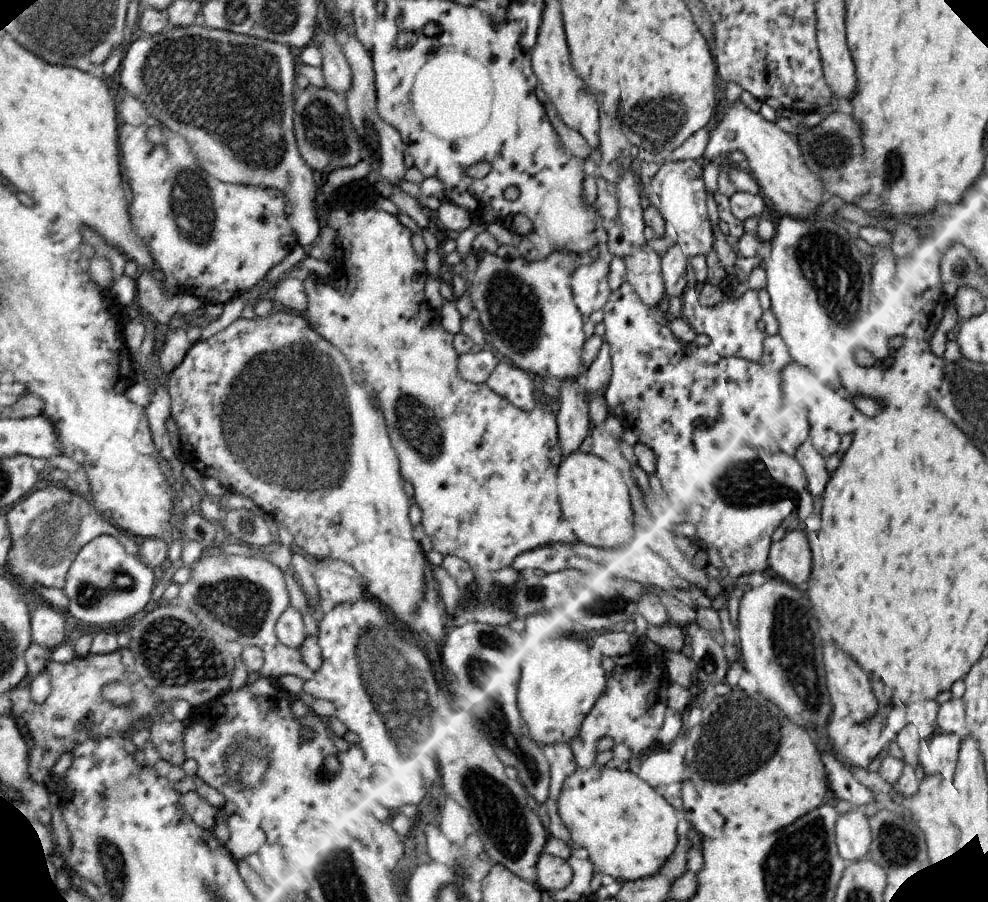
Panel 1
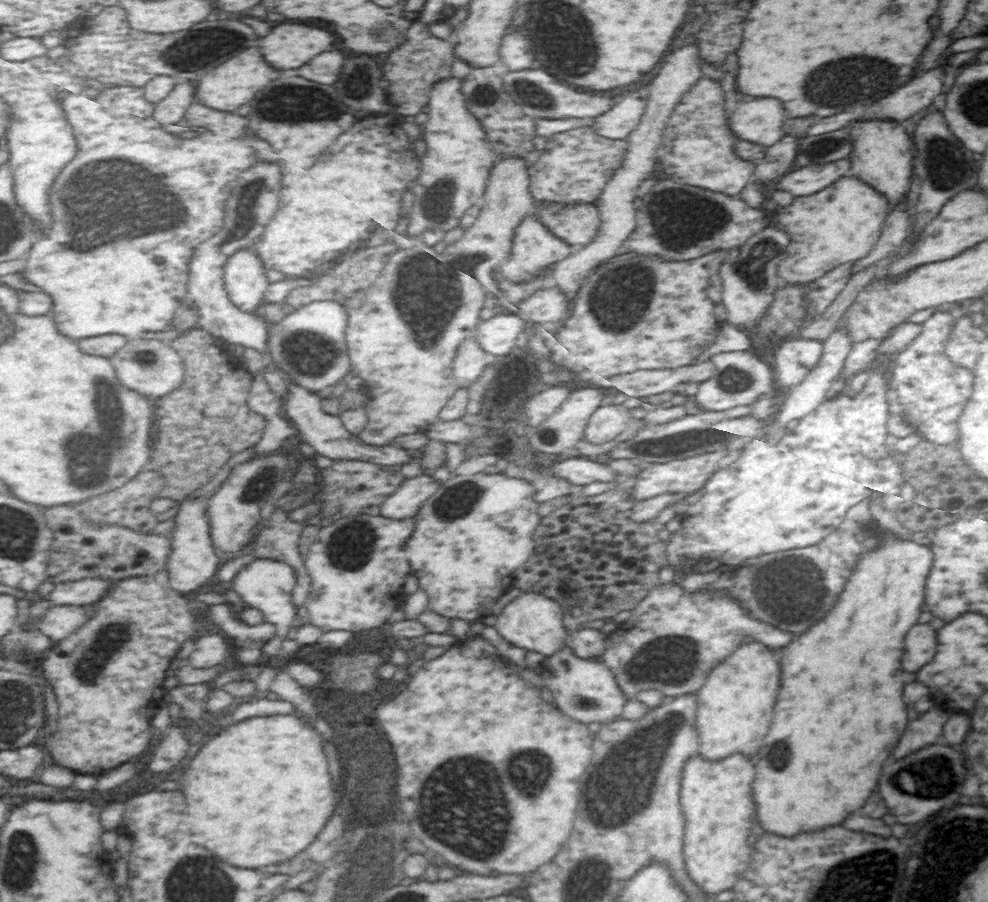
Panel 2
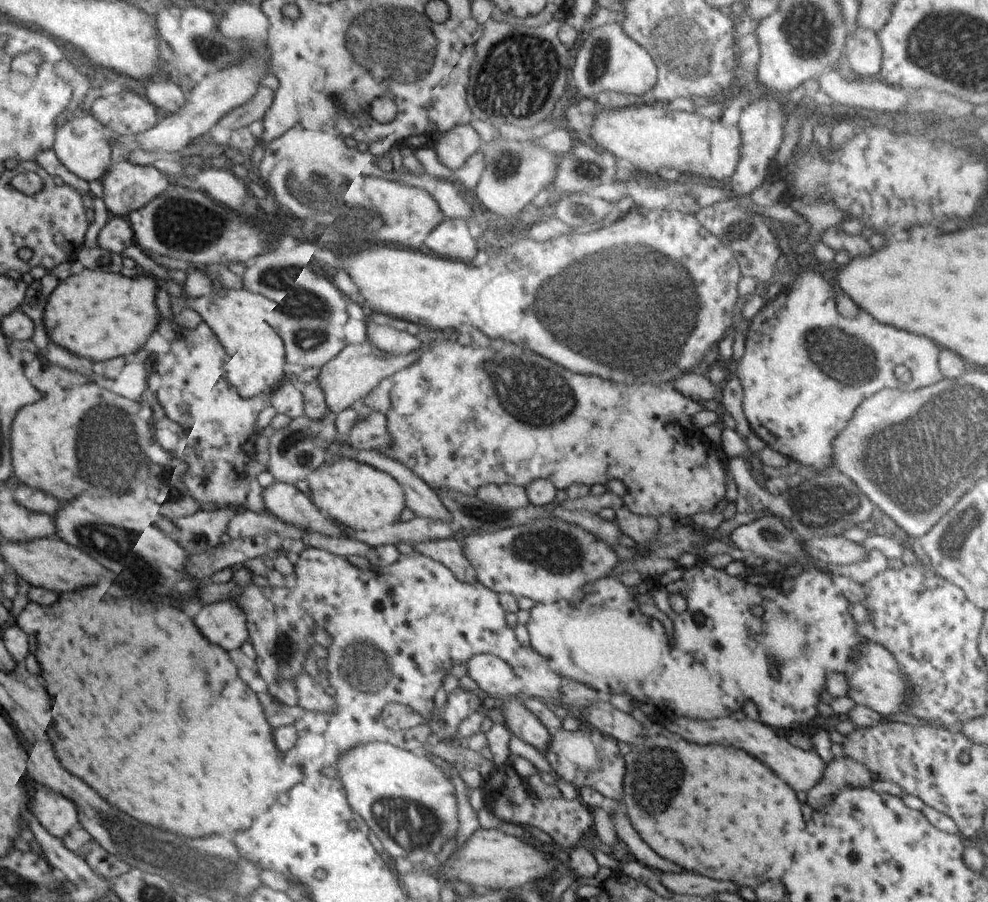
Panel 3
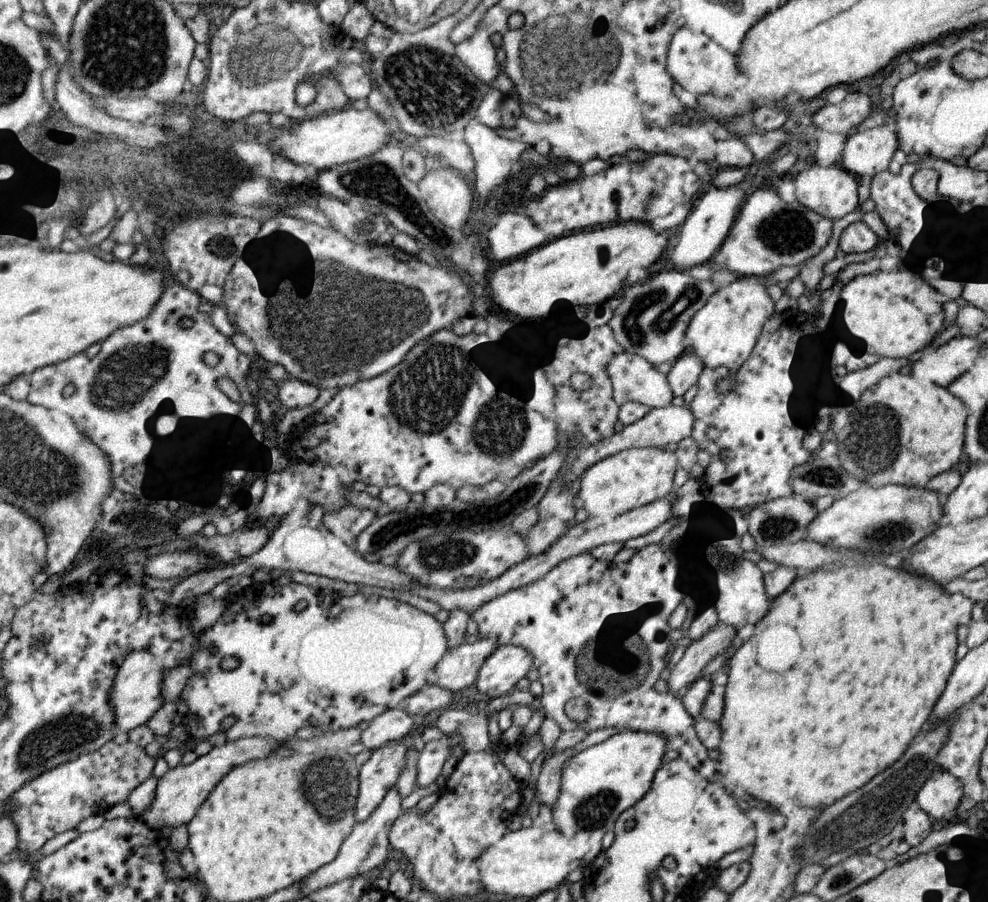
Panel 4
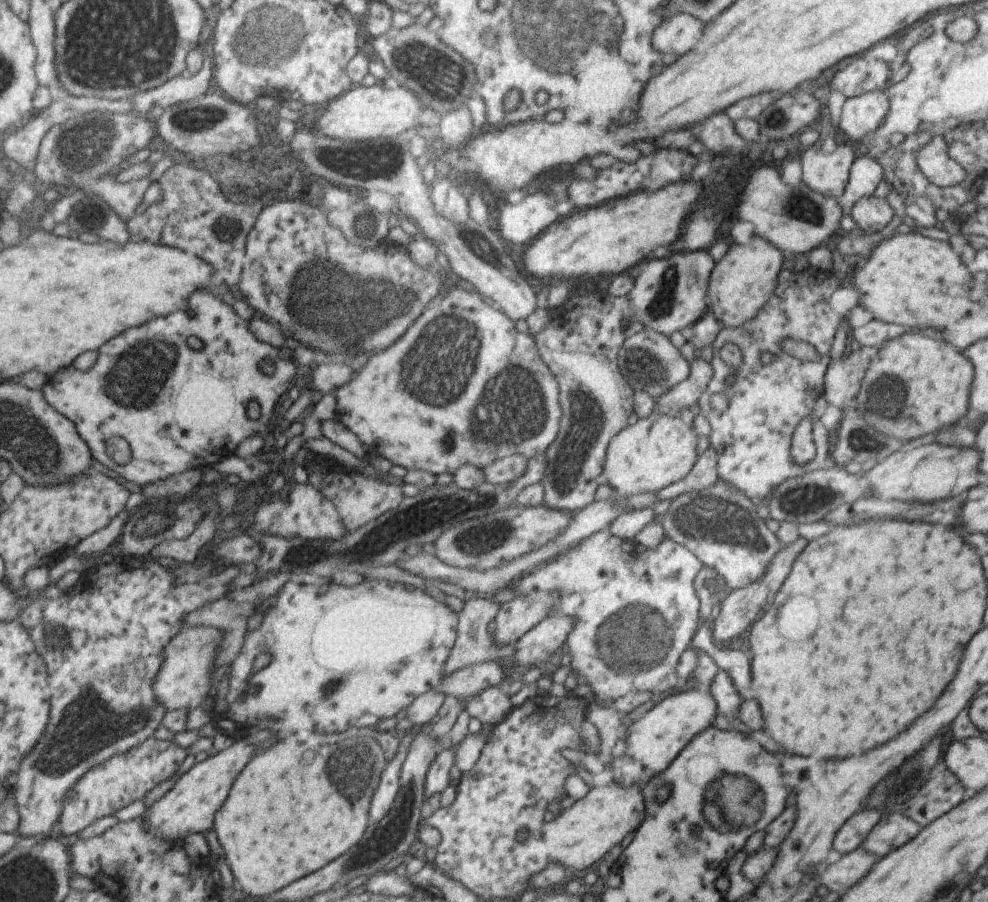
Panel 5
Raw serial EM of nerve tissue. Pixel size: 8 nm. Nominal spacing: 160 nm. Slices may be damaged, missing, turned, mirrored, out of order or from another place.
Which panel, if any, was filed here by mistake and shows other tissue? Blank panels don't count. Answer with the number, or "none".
2

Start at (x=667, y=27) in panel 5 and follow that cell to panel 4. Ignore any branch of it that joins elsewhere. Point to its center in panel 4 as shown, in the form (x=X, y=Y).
(x=693, y=60)

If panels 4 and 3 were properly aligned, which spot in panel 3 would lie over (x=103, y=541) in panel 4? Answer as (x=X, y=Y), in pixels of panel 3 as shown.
(x=868, y=513)

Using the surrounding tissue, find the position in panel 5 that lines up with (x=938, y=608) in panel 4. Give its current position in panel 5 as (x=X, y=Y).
(x=956, y=577)

